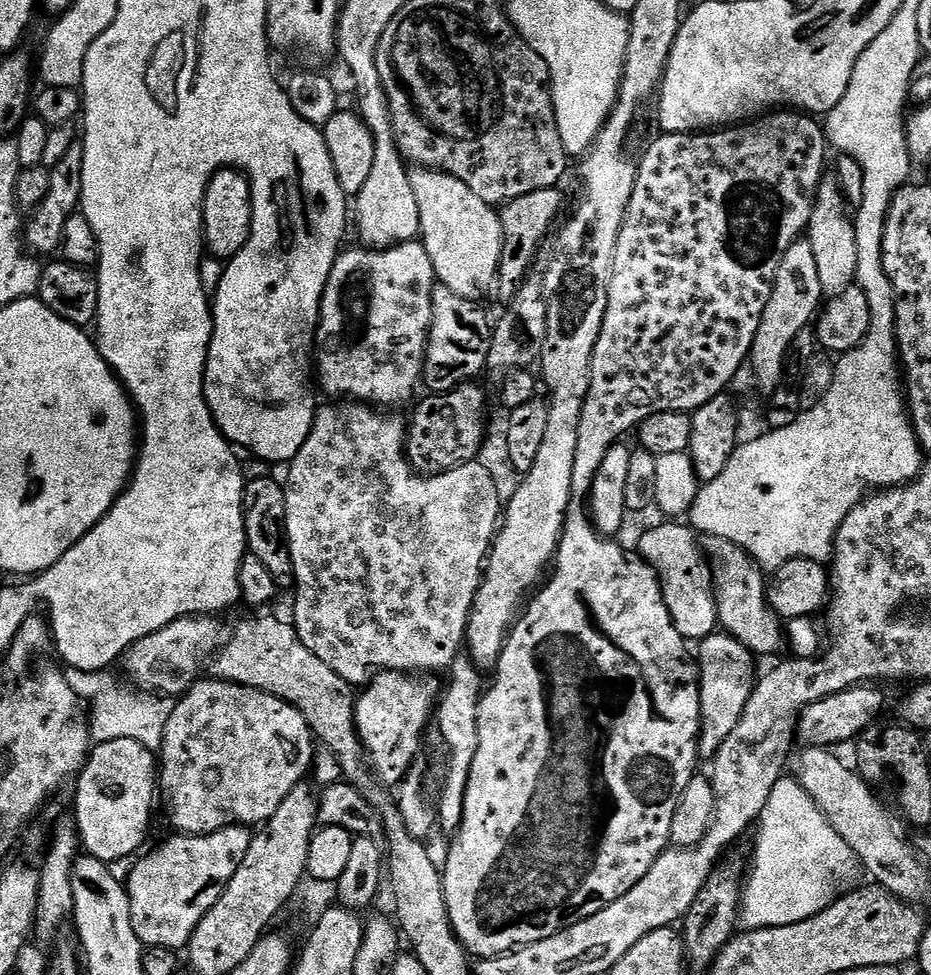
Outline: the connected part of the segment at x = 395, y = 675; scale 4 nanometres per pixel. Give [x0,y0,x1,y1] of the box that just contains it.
[356,672,442,786]

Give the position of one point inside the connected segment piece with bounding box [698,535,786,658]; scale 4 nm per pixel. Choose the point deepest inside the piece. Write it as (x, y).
(739, 584)

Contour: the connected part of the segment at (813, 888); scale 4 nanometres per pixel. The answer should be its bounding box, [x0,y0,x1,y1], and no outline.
[739,779,858,930]

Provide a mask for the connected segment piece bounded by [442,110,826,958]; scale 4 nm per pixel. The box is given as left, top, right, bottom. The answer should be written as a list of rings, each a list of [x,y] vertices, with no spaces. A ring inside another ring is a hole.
[[[776,110],[751,122],[741,122],[719,130],[660,134],[645,150],[644,157],[638,160],[634,194],[630,198],[622,230],[618,230],[618,246],[612,255],[606,318],[602,322],[602,330],[594,346],[590,386],[582,406],[582,418],[578,418],[574,471],[570,473],[572,500],[568,503],[568,513],[564,515],[560,544],[556,547],[556,573],[553,574],[552,581],[550,576],[547,583],[527,601],[522,615],[512,625],[500,661],[494,669],[496,677],[492,680],[492,689],[489,687],[480,699],[477,716],[478,752],[470,768],[469,781],[466,782],[462,820],[460,828],[451,837],[452,845],[448,848],[448,857],[445,858],[444,864],[442,860],[445,908],[454,934],[460,939],[460,945],[473,957],[505,956],[507,952],[515,952],[527,944],[542,942],[542,938],[550,938],[563,928],[590,918],[590,914],[598,914],[598,910],[610,906],[610,902],[622,898],[626,890],[642,882],[642,878],[646,878],[646,870],[650,870],[650,866],[654,866],[656,859],[669,847],[674,814],[678,810],[686,786],[697,771],[700,743],[700,670],[693,653],[692,656],[688,653],[689,641],[685,640],[682,634],[678,634],[674,626],[672,615],[664,601],[664,589],[660,587],[656,572],[648,565],[648,561],[643,560],[635,551],[627,552],[622,545],[615,544],[615,539],[600,535],[600,531],[592,525],[585,498],[594,486],[594,474],[598,474],[598,466],[602,466],[606,450],[623,441],[624,435],[631,428],[632,431],[639,429],[643,420],[658,412],[695,412],[698,406],[706,406],[710,398],[721,395],[727,389],[724,387],[739,374],[740,367],[743,364],[745,367],[752,351],[754,334],[758,334],[758,322],[762,322],[762,314],[770,298],[778,262],[782,262],[782,254],[786,254],[792,241],[805,235],[816,201],[816,192],[825,175],[826,132],[821,121],[819,124],[816,120],[819,119],[799,110]]]

